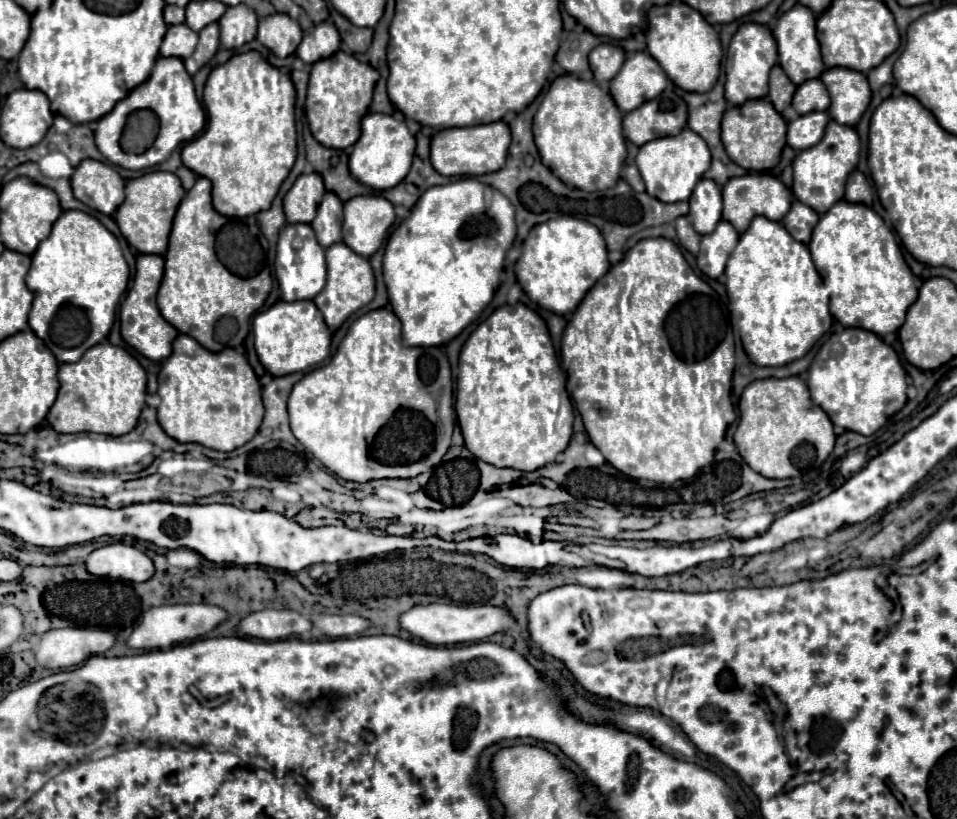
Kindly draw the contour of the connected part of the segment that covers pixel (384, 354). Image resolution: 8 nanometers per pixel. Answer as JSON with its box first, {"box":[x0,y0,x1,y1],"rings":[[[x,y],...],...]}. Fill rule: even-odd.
{"box":[288,307,456,483],"rings":[[[382,307],[358,317],[330,363],[304,375],[288,397],[290,429],[294,437],[334,475],[364,483],[386,477],[416,477],[436,467],[450,447],[456,421],[454,382],[440,347],[408,347],[402,343],[402,323],[392,309]]]}

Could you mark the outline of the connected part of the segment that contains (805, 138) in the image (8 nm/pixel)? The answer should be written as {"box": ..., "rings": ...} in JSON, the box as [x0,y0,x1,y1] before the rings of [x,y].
{"box":[788,113,828,151],"rings":[[[806,113],[806,115],[800,115],[798,119],[790,121],[788,123],[788,145],[794,149],[794,151],[802,151],[802,149],[808,149],[812,145],[816,145],[822,135],[824,135],[824,127],[828,123],[828,113]]]}

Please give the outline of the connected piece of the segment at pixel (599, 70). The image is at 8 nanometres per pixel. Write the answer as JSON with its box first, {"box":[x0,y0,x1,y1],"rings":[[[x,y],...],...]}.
{"box":[590,43,626,83],"rings":[[[610,43],[598,45],[590,53],[590,67],[592,67],[594,79],[598,83],[610,81],[620,71],[620,67],[624,65],[624,59],[626,59],[626,53],[622,47],[610,45]]]}

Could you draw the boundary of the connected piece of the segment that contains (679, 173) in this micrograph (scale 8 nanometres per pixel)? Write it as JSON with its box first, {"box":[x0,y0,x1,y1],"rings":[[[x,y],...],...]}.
{"box":[636,127,710,203],"rings":[[[684,127],[674,137],[660,137],[660,139],[654,139],[642,145],[636,155],[636,165],[646,183],[648,195],[664,203],[676,203],[676,201],[686,201],[692,195],[694,185],[700,181],[704,171],[710,167],[710,151],[704,139],[700,139],[700,135]]]}

